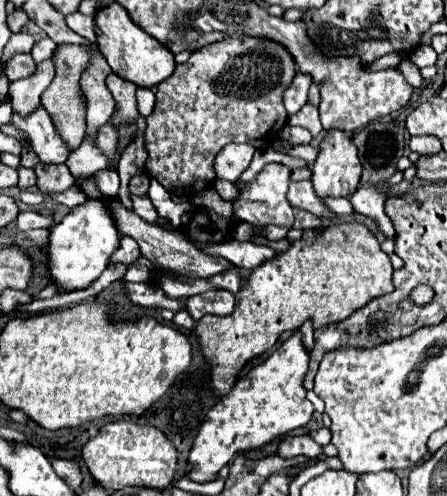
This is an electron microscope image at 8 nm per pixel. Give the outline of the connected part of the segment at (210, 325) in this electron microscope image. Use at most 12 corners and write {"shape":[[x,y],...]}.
{"shape":[[362,223],[304,231],[196,325],[224,397],[284,331],[394,291]]}

